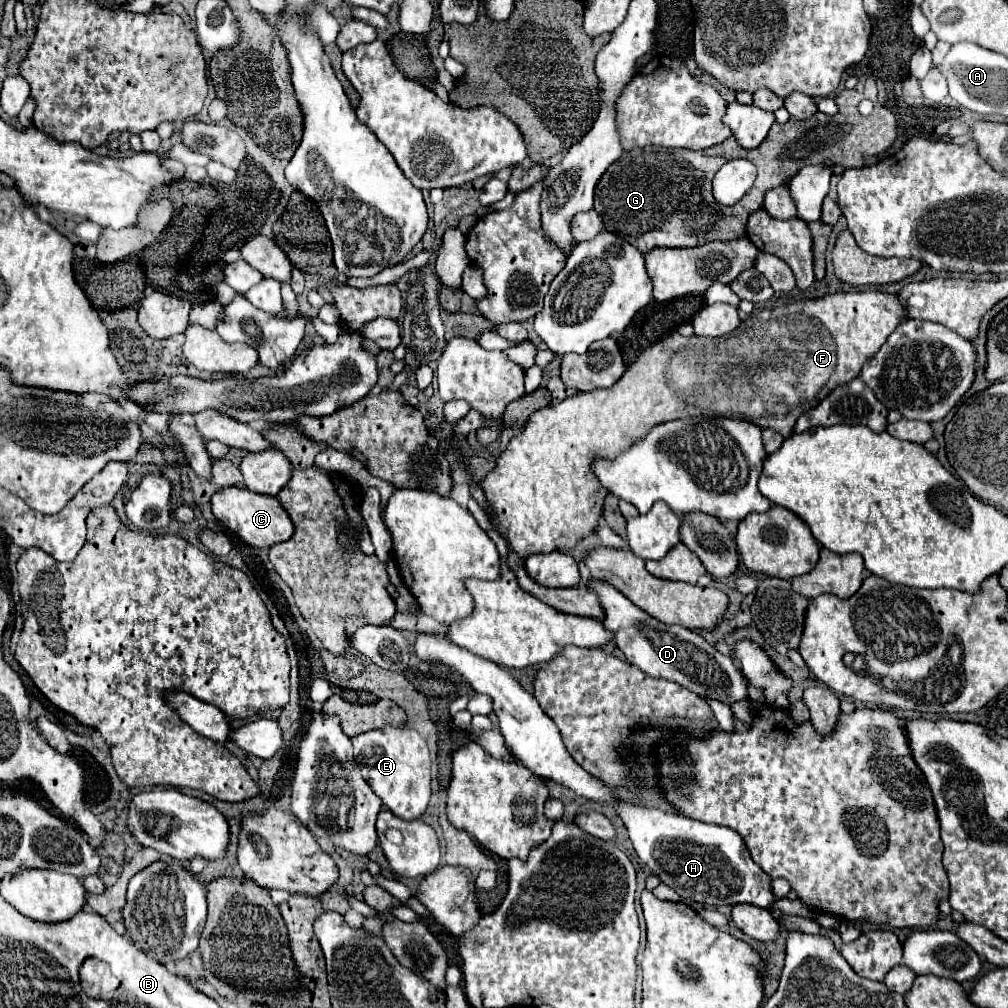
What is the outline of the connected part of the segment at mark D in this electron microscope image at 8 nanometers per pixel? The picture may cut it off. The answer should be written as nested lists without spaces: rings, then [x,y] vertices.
[[[590,579],[588,589],[598,595],[600,605],[604,609],[604,625],[616,633],[616,645],[626,655],[628,663],[640,667],[644,673],[652,677],[662,677],[668,681],[676,681],[682,687],[690,689],[700,697],[712,697],[726,705],[734,701],[748,699],[746,681],[742,673],[734,667],[732,659],[714,649],[704,637],[696,631],[690,631],[680,625],[664,625],[658,619],[650,617],[646,611],[636,607],[628,597],[624,597],[612,583],[602,579]]]

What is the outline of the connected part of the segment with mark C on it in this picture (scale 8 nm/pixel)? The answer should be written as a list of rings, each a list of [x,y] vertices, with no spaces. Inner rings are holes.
[[[228,487],[212,495],[212,513],[218,521],[222,521],[232,533],[236,533],[240,539],[244,539],[252,547],[272,547],[276,543],[288,541],[294,535],[294,525],[286,513],[286,509],[280,505],[276,497],[266,497],[260,493],[252,493],[248,489]]]

